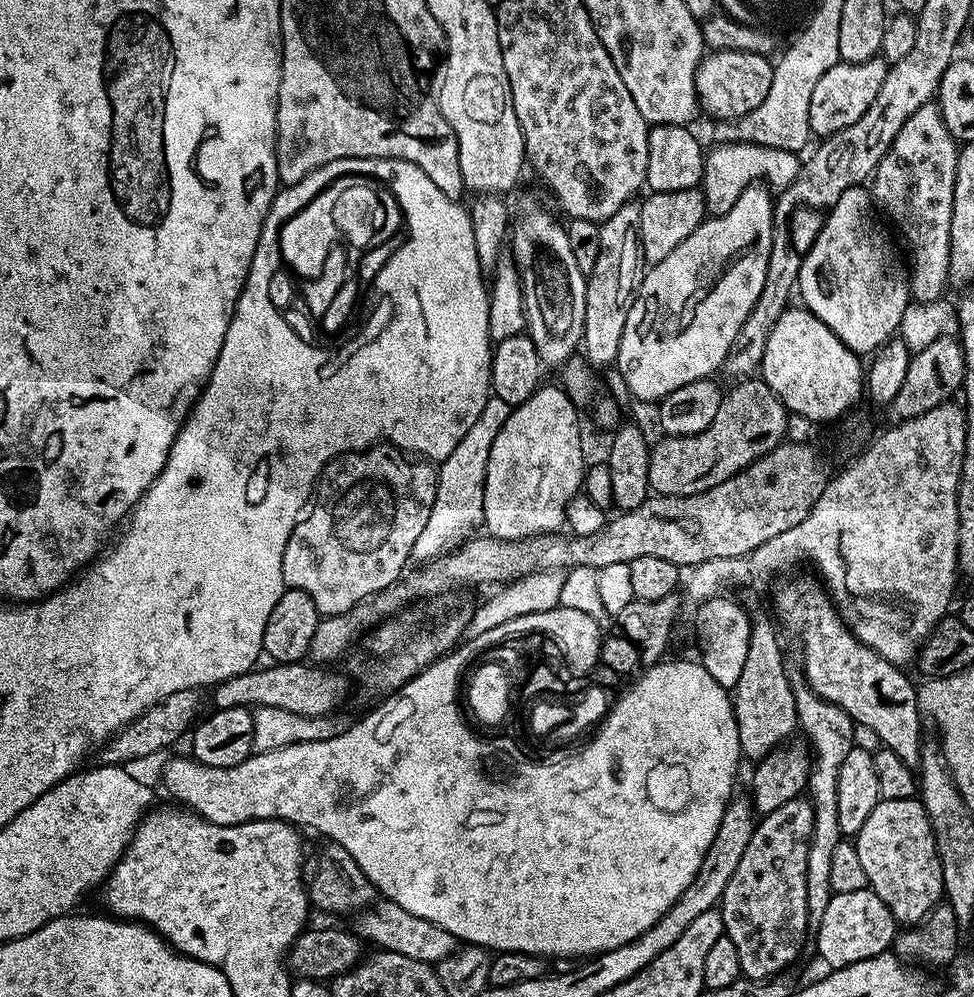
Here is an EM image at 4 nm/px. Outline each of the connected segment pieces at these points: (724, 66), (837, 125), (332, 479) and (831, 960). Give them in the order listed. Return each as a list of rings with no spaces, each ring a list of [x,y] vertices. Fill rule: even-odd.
[[[709,51],[696,71],[696,99],[719,122],[739,120],[758,107],[770,91],[773,61],[766,56],[749,52]]]
[[[875,58],[857,64],[838,63],[822,78],[818,78],[818,86],[814,86],[814,95],[810,97],[809,130],[816,138],[827,138],[835,132],[841,132],[846,126],[854,126],[866,110],[878,98],[878,90],[882,90],[882,82],[886,82],[889,65],[883,59]]]
[[[387,442],[373,444],[362,452],[335,456],[321,472],[306,515],[297,519],[290,542],[286,542],[286,554],[282,558],[285,585],[310,594],[321,617],[349,612],[366,598],[386,590],[409,567],[414,542],[429,521],[436,481],[437,469],[427,459],[409,458]]]
[[[869,887],[853,890],[850,894],[834,894],[830,906],[826,906],[826,914],[822,914],[822,922],[814,929],[816,952],[832,970],[889,951],[897,935],[898,925],[886,902],[882,902],[882,898],[878,898]]]

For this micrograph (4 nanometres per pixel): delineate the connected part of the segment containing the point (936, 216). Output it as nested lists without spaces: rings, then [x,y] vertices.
[[[936,102],[924,104],[910,116],[894,138],[890,150],[878,162],[870,177],[870,191],[875,204],[885,217],[896,223],[898,231],[908,243],[910,260],[910,296],[917,304],[930,304],[945,295],[944,287],[949,287],[948,263],[950,262],[950,222],[954,214],[954,182],[958,166],[958,141],[946,130],[944,115]]]

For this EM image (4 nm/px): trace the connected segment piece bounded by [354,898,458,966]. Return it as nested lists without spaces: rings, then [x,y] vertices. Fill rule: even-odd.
[[[377,899],[372,907],[364,909],[355,920],[354,931],[361,941],[369,945],[376,944],[372,946],[386,952],[406,954],[406,958],[414,958],[423,964],[435,966],[458,947],[457,938],[450,934],[450,930],[442,930],[442,926],[410,914],[410,910],[402,910],[402,906],[398,906],[392,900]]]

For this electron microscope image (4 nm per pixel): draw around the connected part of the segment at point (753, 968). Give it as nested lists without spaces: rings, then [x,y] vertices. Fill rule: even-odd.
[[[803,795],[783,802],[772,813],[759,817],[753,837],[746,852],[739,859],[734,874],[726,886],[718,911],[724,920],[724,935],[738,946],[740,971],[747,979],[766,981],[787,973],[788,967],[800,956],[804,939],[809,939],[808,907],[806,906],[806,858],[810,854],[810,842],[814,830],[812,801]]]

